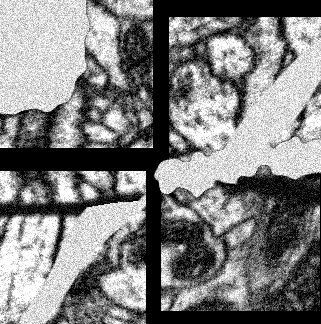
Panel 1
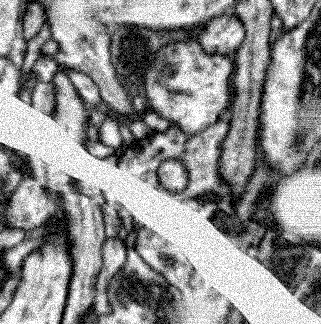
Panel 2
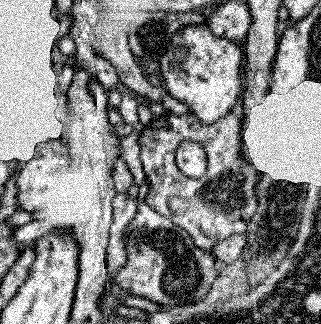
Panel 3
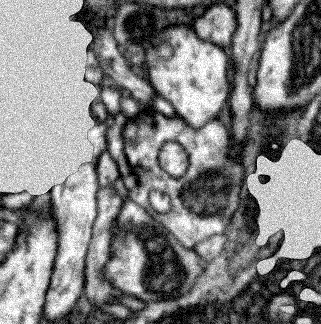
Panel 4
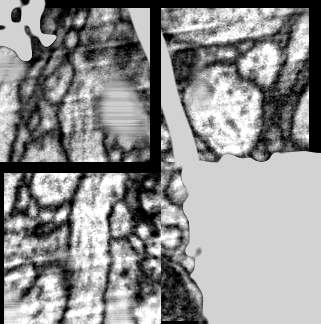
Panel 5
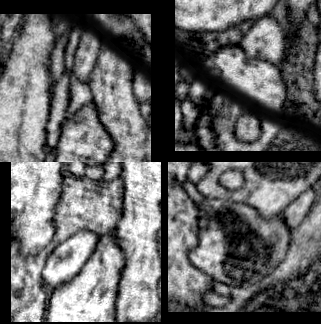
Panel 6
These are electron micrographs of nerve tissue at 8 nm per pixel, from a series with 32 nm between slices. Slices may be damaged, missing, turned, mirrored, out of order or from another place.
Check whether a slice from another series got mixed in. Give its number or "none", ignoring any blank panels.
none

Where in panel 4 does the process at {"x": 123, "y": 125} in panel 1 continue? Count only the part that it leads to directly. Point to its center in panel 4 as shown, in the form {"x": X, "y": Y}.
{"x": 111, "y": 97}

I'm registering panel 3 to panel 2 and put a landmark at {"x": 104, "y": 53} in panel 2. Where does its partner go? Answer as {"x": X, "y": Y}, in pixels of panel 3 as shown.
{"x": 121, "y": 36}

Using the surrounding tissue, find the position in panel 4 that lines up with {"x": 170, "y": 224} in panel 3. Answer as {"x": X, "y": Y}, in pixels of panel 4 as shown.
{"x": 152, "y": 219}

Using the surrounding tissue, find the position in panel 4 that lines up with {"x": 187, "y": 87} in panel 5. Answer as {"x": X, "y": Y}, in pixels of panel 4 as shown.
{"x": 151, "y": 48}

